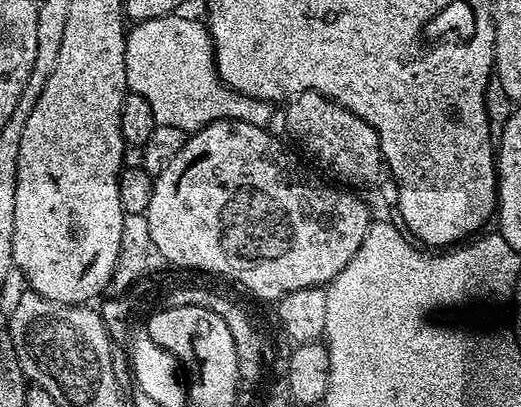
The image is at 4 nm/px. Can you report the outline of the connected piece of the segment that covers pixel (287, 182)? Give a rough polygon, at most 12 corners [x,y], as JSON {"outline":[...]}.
{"outline":[[203,125],[154,177],[169,266],[327,286],[374,220],[268,132]]}

